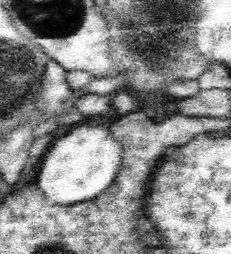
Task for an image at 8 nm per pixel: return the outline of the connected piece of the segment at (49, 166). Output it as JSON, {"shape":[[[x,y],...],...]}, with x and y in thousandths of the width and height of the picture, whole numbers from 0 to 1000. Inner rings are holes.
{"shape":[[[407,480],[346,488],[251,543],[234,575],[190,598],[165,740],[242,803],[355,803],[372,787],[407,787],[494,724],[528,661],[528,614],[537,583],[468,496]]]}

